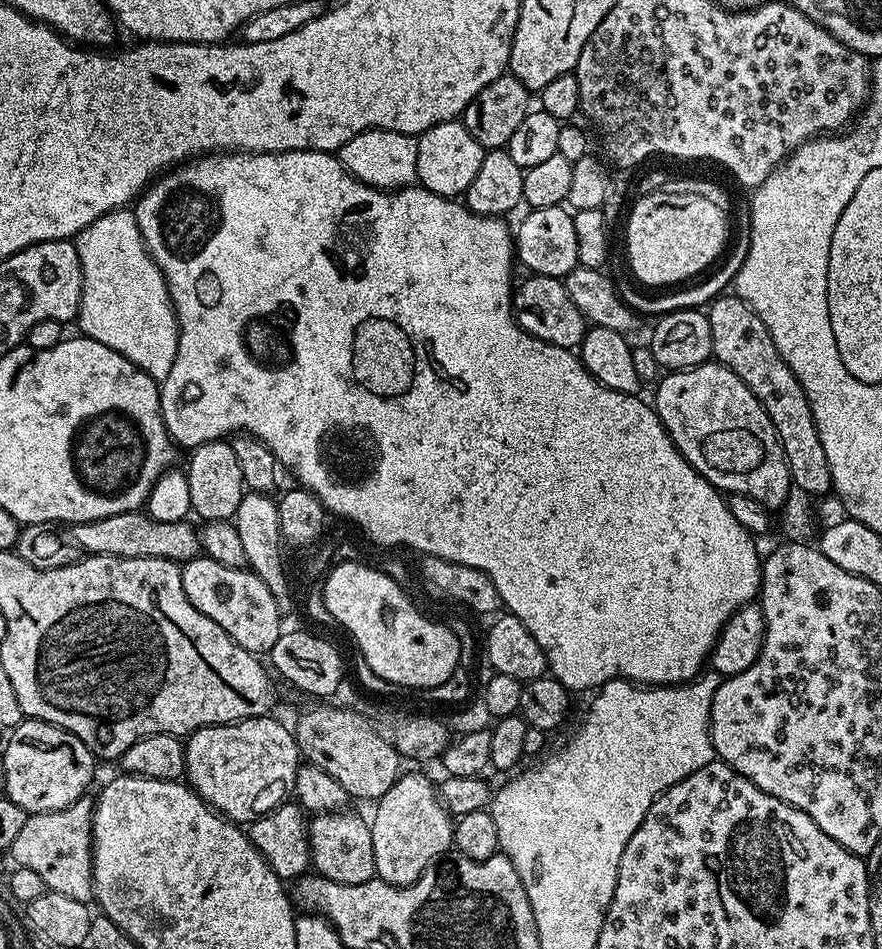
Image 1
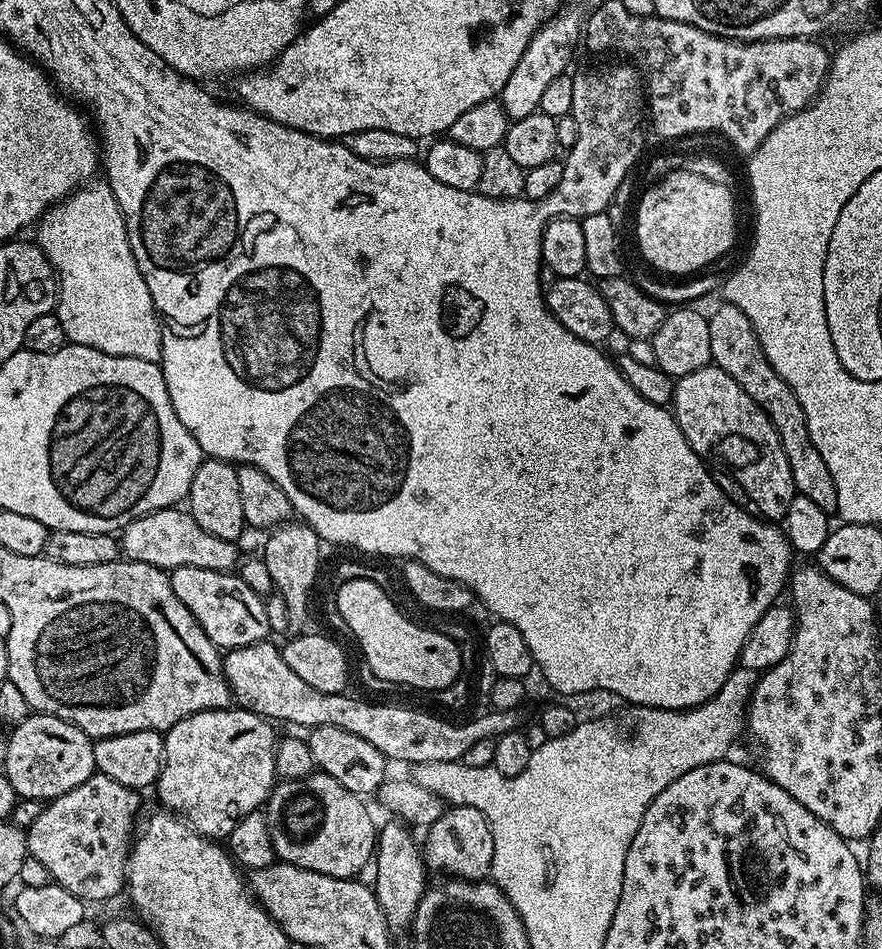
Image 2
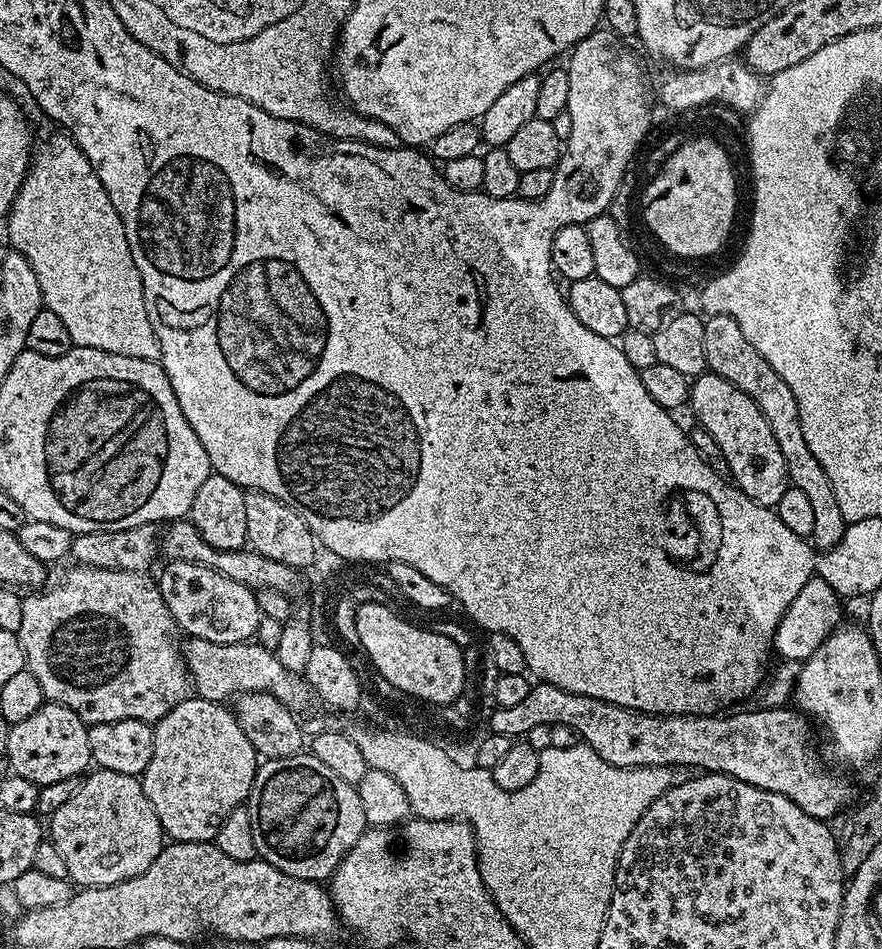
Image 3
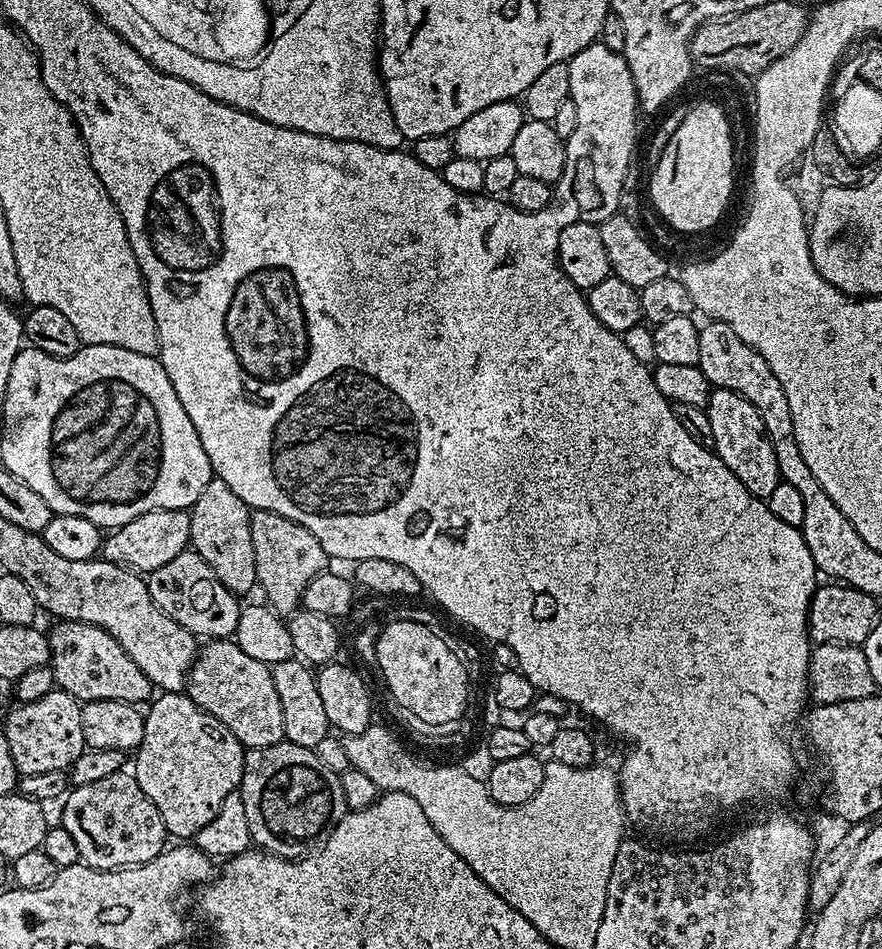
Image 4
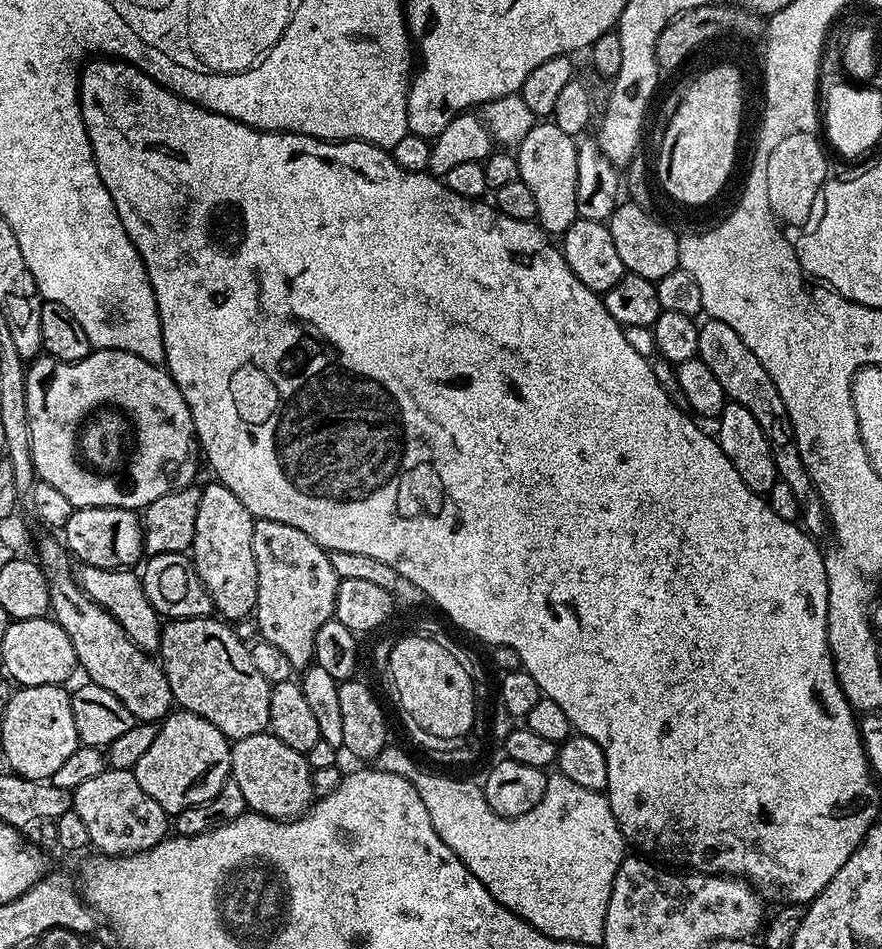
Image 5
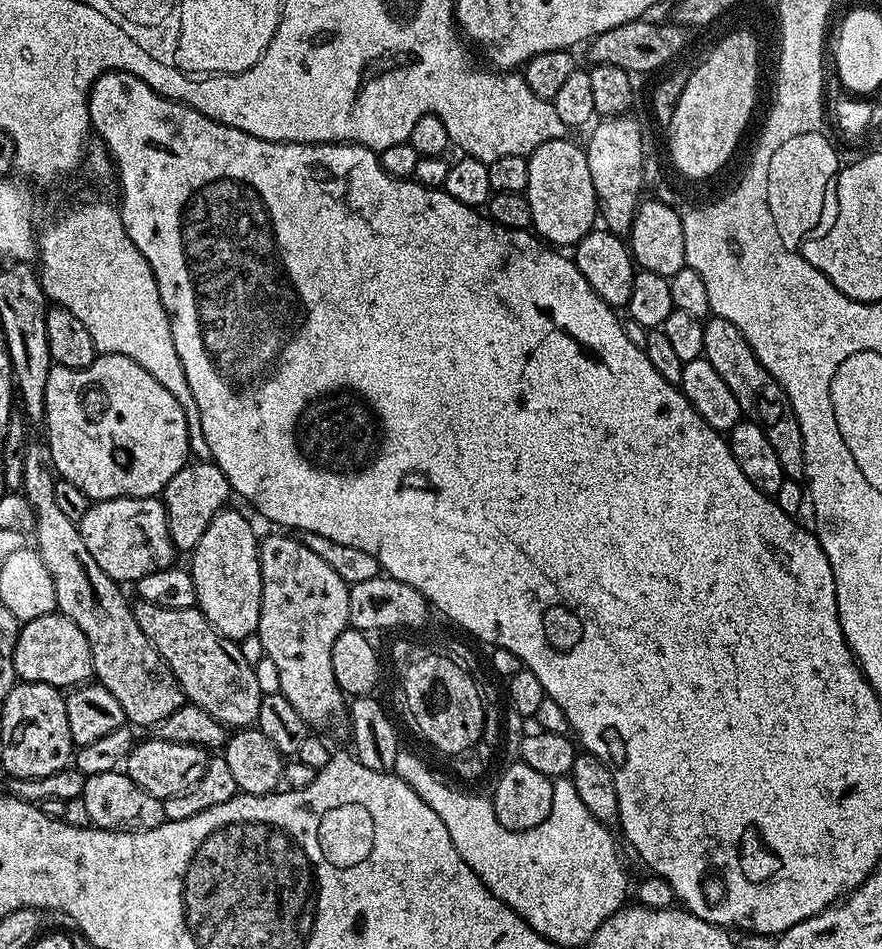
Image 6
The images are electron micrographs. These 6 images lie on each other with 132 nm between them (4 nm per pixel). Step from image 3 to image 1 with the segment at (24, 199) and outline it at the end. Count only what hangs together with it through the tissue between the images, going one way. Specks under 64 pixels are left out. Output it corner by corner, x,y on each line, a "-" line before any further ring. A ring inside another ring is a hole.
118,208
114,212
108,212
102,218
90,222
86,230
74,237
74,243
82,266
79,331
137,364
151,380
162,382
170,374
170,366
174,366
174,358
178,354
180,323
176,321
176,311
162,270
146,250
144,239
138,230
135,211

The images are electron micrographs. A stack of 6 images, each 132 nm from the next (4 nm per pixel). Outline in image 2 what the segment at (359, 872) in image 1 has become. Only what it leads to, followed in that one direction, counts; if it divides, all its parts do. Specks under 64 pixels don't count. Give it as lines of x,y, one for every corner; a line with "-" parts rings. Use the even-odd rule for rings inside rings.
319,770
301,780
280,780
269,794
266,805
268,829
272,835
277,861
314,870
318,874
330,874
330,878
351,880
359,877
359,872
367,864
369,867
373,863
378,835
378,824
372,821
364,804
367,803
361,797
346,790
338,782
334,782
334,778

